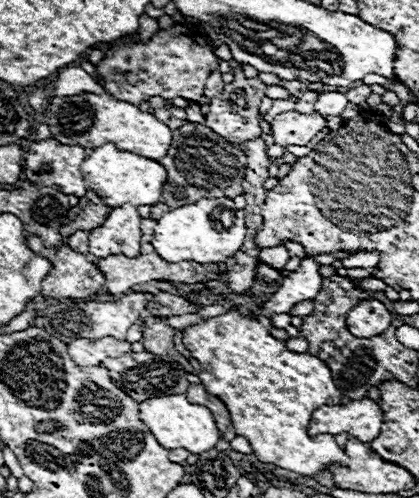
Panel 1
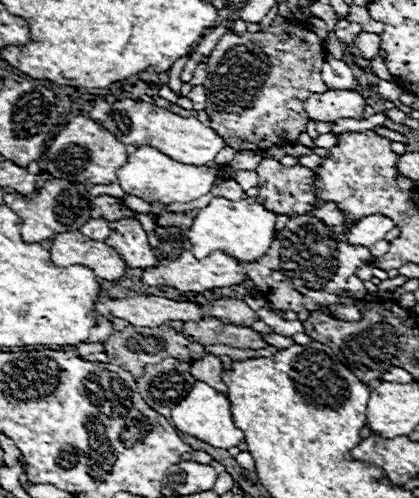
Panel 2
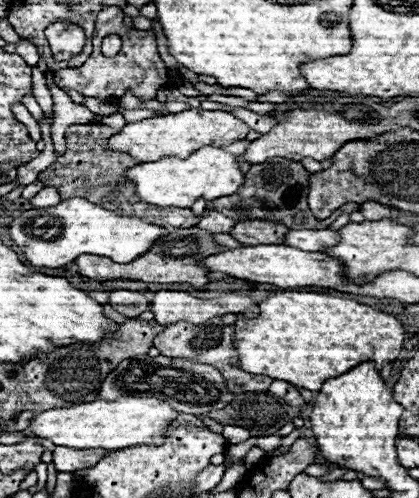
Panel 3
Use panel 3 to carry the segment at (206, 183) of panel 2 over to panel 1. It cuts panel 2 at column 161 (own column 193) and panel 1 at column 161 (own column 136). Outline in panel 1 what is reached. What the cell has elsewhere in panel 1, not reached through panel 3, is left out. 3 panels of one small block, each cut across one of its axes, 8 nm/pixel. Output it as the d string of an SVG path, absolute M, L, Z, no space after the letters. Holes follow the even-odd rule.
M104 144L100 148L94 148L86 162L82 164L82 174L86 178L86 184L90 190L94 190L106 206L116 208L122 204L134 204L134 206L154 206L162 198L162 188L168 178L162 164L156 160L144 158L134 152L118 150L114 144Z

